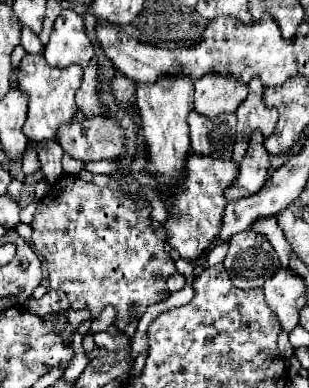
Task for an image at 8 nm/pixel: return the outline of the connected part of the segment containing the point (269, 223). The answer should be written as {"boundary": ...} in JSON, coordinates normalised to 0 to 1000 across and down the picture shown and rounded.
{"boundary":[[[845,562],[819,577],[819,593],[851,603],[877,634],[890,639],[890,649],[903,655],[903,670],[909,670],[909,686],[935,686],[935,665],[942,665],[942,639],[935,639],[935,624],[922,619],[909,588],[896,582],[896,567],[890,562]]]}

